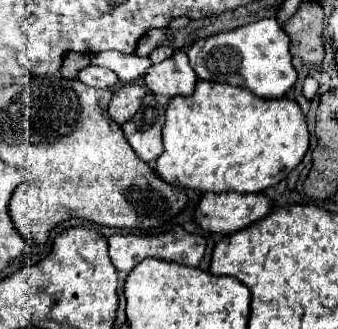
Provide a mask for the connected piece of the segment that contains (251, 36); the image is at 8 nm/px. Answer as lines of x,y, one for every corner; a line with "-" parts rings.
261,19
233,31
199,39
189,47
187,55
199,79
249,87
259,97
283,97
297,81
289,45
291,41
287,33
283,33
277,19

